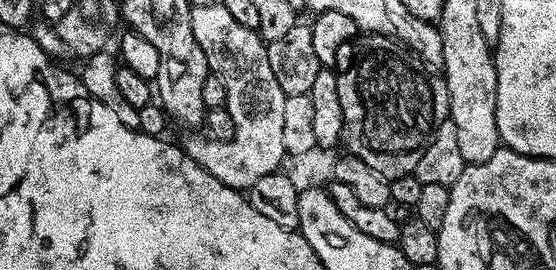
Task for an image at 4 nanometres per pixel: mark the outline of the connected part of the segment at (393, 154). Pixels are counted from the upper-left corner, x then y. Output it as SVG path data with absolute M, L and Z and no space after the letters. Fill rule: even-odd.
M376 33L357 36L347 46L348 62L344 70L340 69L336 74L338 100L342 105L344 120L343 148L348 148L345 150L351 156L362 159L362 163L374 167L378 175L389 179L415 174L418 159L422 159L422 151L435 135L436 126L449 120L448 88L444 86L443 80L436 79L431 89L427 79L419 73L421 70L415 64L408 65L407 59L399 51L397 42L390 37L379 37Z

